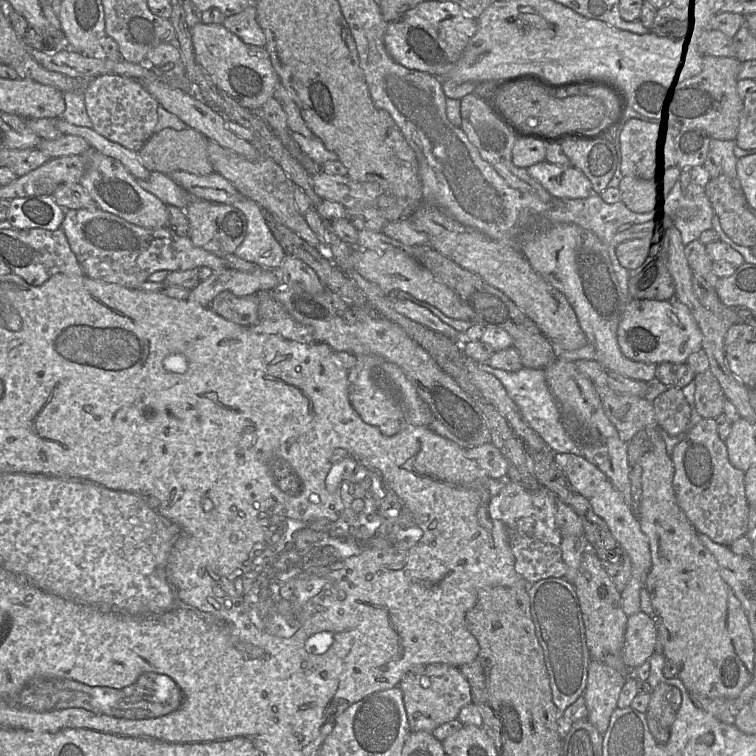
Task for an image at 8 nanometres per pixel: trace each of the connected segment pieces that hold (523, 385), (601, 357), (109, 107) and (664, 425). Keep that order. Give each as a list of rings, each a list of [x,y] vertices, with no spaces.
[[[487,363],[479,368],[495,376],[504,386],[508,396],[517,405],[525,422],[545,441],[553,453],[570,453],[582,457],[582,452],[564,430],[555,400],[549,390],[543,369],[522,367],[517,372],[495,369]]]
[[[557,224],[529,241],[521,234],[518,246],[532,268],[566,297],[588,343],[595,348],[596,361],[633,380],[656,379],[658,365],[628,359],[619,347],[617,330],[630,296],[621,292],[606,247],[593,232],[575,224]]]
[[[117,74],[100,75],[89,81],[83,96],[92,128],[108,140],[138,152],[152,136],[158,121],[159,102],[140,81]]]
[[[669,387],[653,401],[656,422],[670,436],[684,434],[691,418],[689,403],[680,388]]]

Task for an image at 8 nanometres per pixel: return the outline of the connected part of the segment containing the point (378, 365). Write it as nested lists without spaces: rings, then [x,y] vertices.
[[[378,355],[356,358],[356,365],[348,372],[349,400],[365,423],[376,426],[385,436],[396,435],[407,426],[429,427],[435,418],[399,366]]]

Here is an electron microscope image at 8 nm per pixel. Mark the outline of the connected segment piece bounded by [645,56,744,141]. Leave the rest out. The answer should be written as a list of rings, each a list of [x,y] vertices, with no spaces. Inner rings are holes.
[[[705,56],[698,75],[687,80],[665,105],[645,110],[646,114],[665,121],[676,133],[704,131],[714,140],[735,141],[744,109],[737,90],[740,65],[736,58]]]

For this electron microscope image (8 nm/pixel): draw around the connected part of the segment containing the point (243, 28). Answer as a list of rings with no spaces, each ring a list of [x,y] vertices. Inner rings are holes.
[[[251,4],[238,14],[226,17],[222,25],[239,37],[245,44],[265,47],[266,37],[257,22],[254,4]]]

